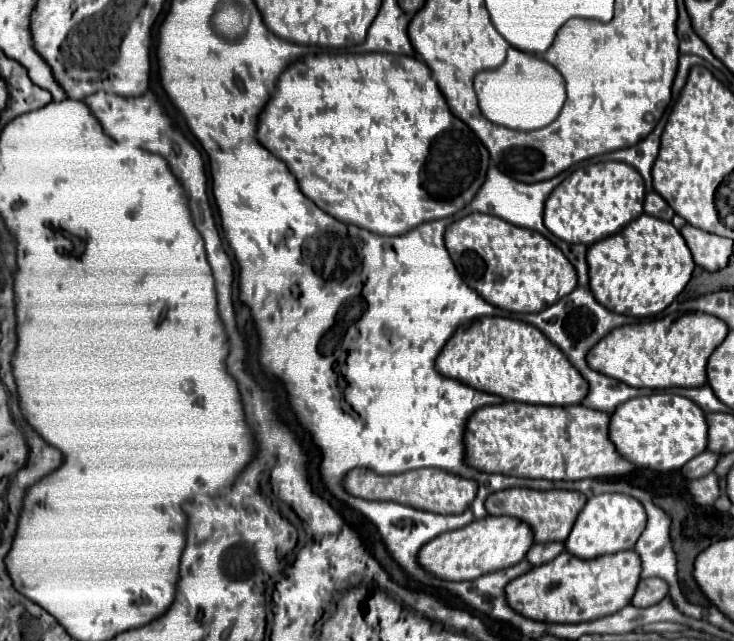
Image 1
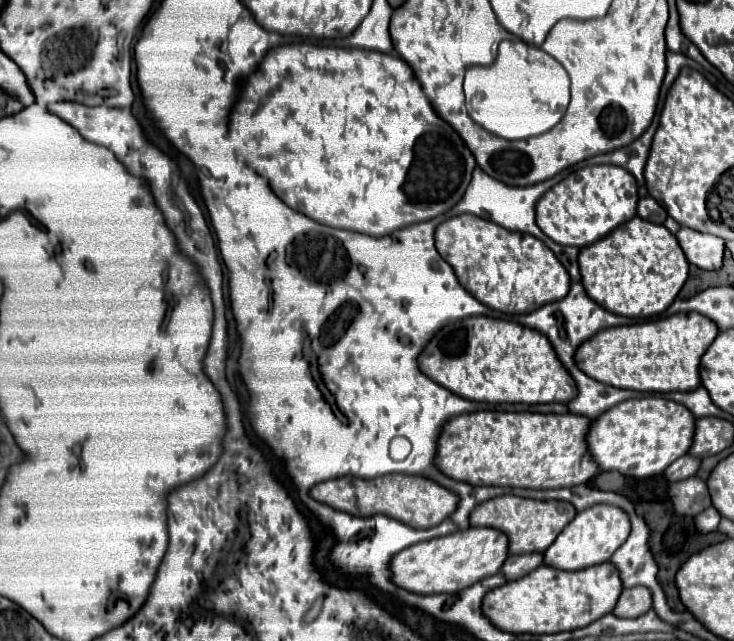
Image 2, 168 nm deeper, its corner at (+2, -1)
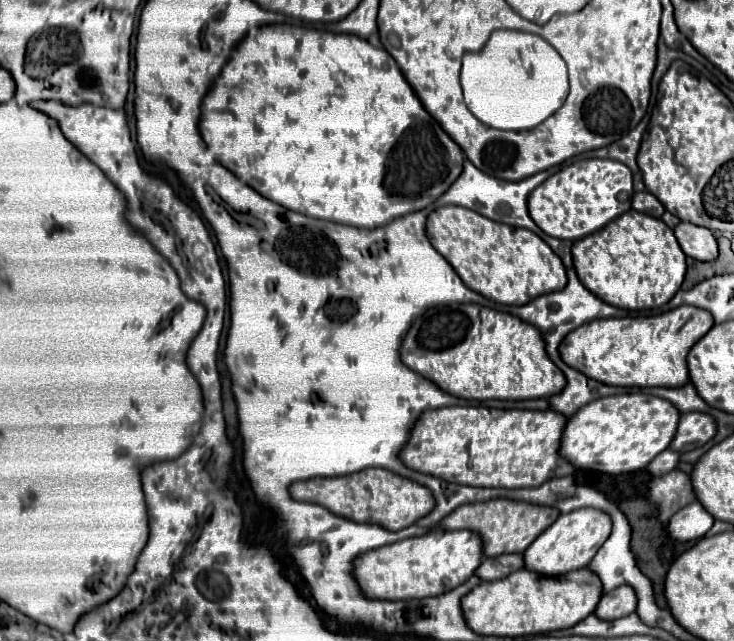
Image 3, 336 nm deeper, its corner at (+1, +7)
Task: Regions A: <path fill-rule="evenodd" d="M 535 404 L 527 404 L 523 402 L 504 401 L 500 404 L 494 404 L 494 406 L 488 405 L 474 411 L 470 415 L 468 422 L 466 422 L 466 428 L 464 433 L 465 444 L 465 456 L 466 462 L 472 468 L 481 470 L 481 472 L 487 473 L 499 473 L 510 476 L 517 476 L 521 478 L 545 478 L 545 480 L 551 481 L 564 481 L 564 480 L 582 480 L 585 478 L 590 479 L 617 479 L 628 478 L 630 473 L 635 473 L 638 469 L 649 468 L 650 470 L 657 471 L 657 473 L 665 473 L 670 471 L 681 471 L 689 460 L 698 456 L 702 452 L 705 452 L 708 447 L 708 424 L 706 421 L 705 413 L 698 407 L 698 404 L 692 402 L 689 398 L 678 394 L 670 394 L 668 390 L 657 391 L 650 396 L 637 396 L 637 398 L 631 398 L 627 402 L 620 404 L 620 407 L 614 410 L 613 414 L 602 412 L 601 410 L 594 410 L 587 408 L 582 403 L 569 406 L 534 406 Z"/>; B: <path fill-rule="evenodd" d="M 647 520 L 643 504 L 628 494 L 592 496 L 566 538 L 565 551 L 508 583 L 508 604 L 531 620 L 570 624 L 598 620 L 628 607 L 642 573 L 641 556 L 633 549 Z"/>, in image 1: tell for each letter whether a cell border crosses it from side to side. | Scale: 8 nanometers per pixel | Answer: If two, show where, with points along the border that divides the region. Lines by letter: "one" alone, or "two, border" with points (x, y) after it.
A: two, border (611, 414), (608, 429), (609, 439), (615, 448), (638, 468)
B: two, border (632, 549), (604, 553), (585, 559), (570, 551), (565, 551)

